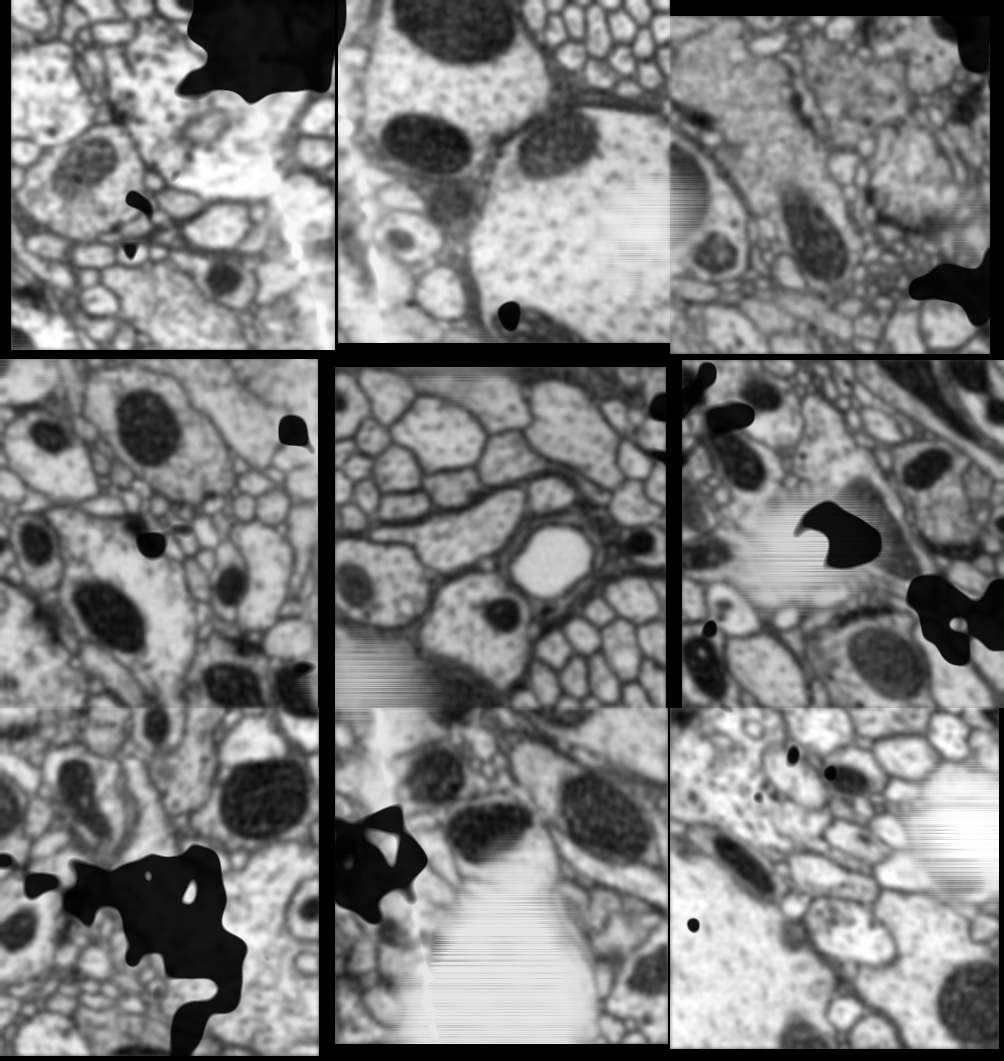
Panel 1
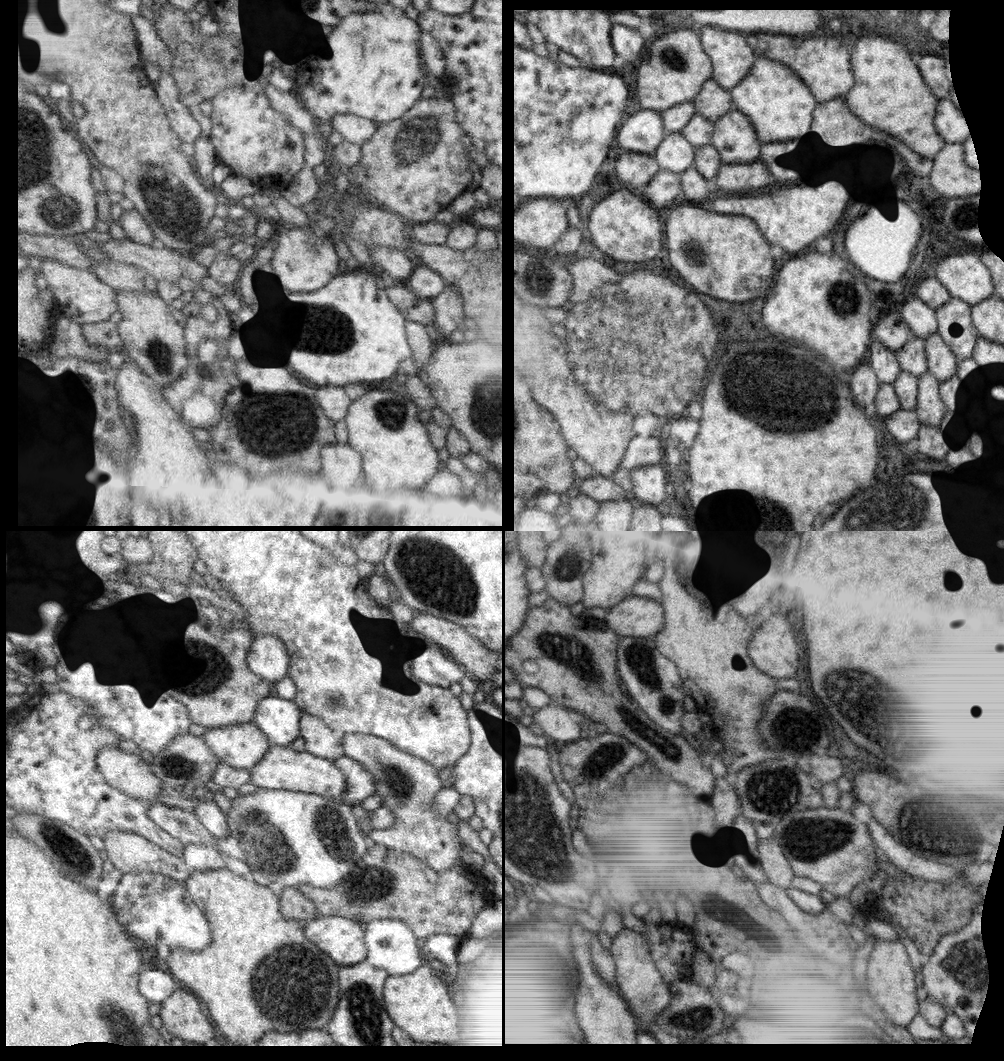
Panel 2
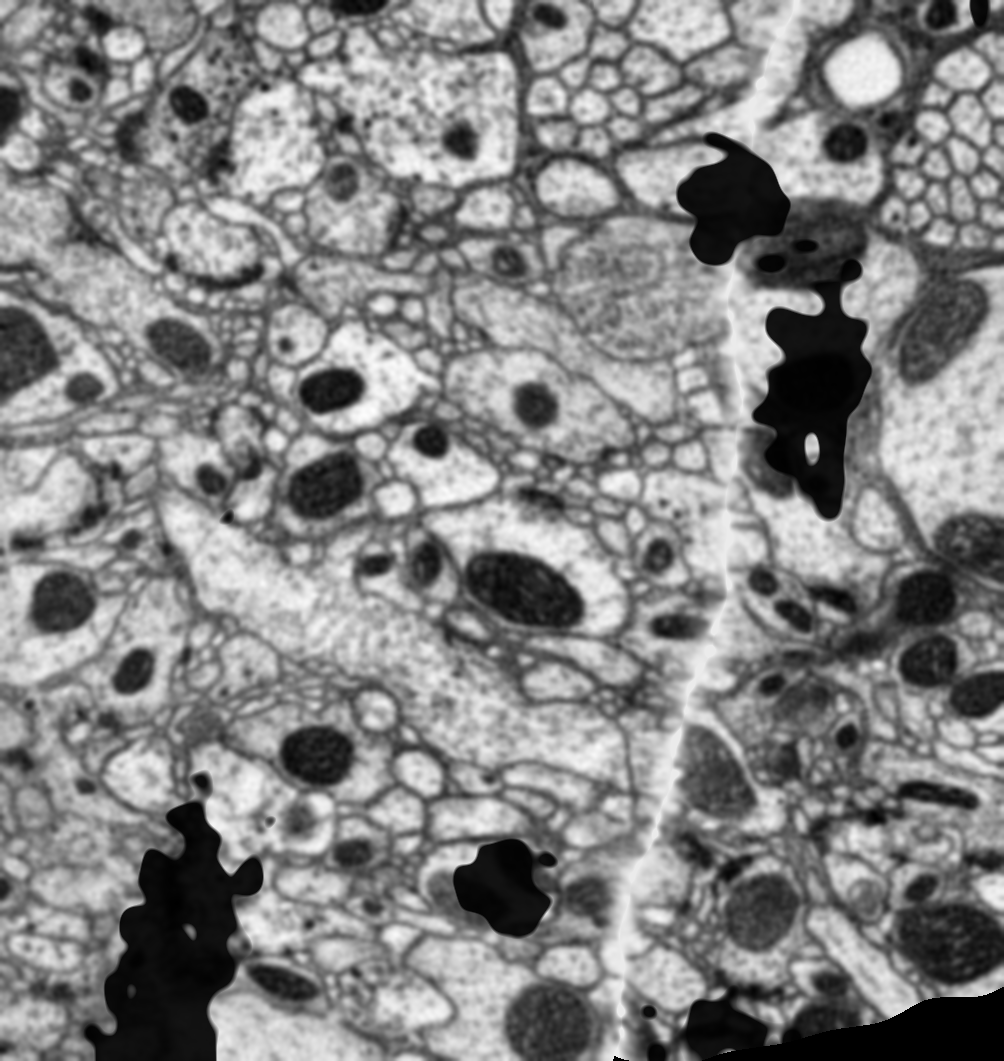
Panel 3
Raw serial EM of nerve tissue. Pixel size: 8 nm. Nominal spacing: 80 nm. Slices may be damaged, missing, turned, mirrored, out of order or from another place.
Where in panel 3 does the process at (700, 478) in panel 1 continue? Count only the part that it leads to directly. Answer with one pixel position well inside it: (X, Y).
(541, 806)

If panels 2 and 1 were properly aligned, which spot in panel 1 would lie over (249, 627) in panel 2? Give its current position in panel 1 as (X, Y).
(218, 1032)

